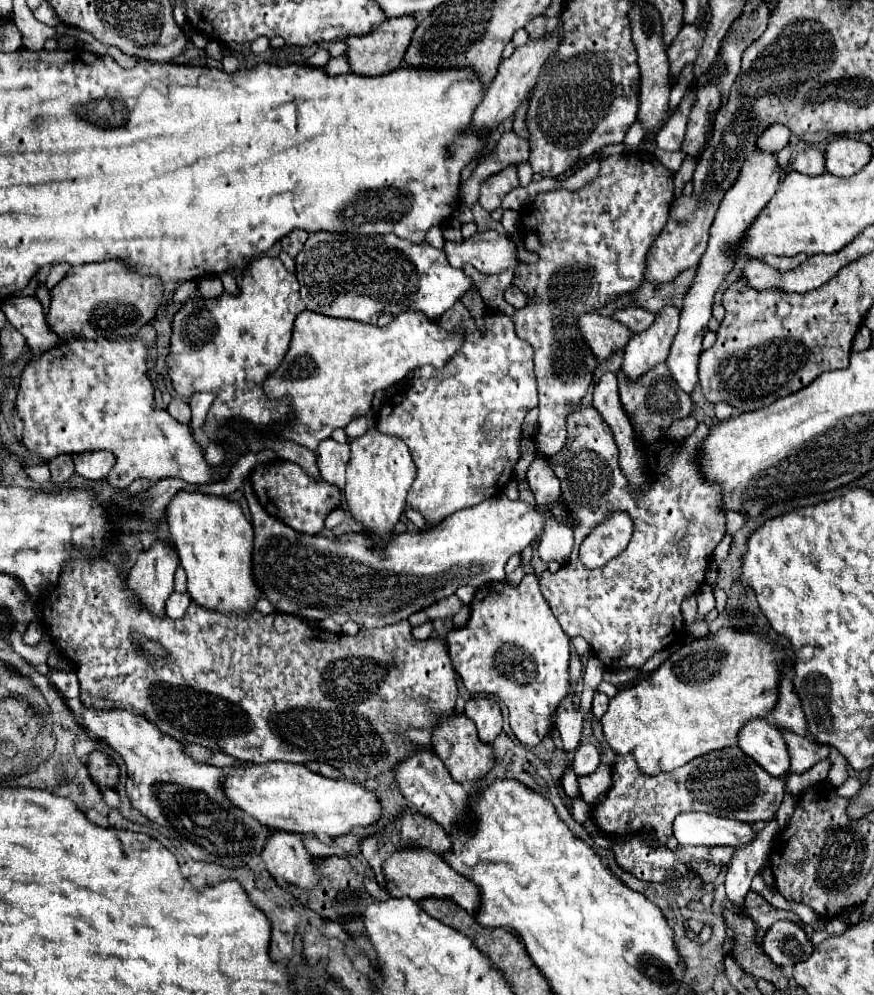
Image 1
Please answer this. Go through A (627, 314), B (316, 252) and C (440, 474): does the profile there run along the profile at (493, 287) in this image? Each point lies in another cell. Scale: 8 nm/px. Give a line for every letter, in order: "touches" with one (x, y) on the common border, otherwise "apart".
A: apart
B: touches (471, 277)
C: touches (504, 314)

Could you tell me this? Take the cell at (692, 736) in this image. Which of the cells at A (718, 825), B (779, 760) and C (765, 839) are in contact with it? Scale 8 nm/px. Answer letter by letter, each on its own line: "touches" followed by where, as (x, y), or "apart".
A: apart
B: touches (745, 724)
C: apart

